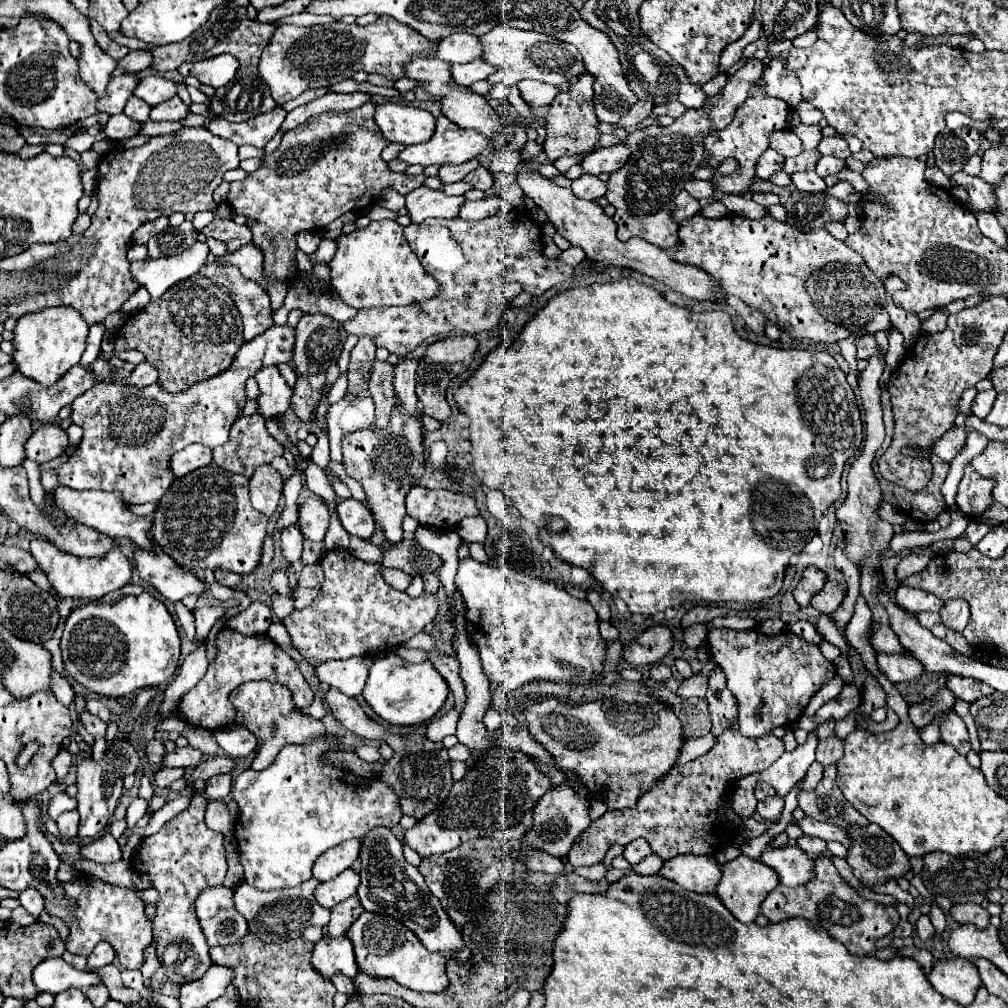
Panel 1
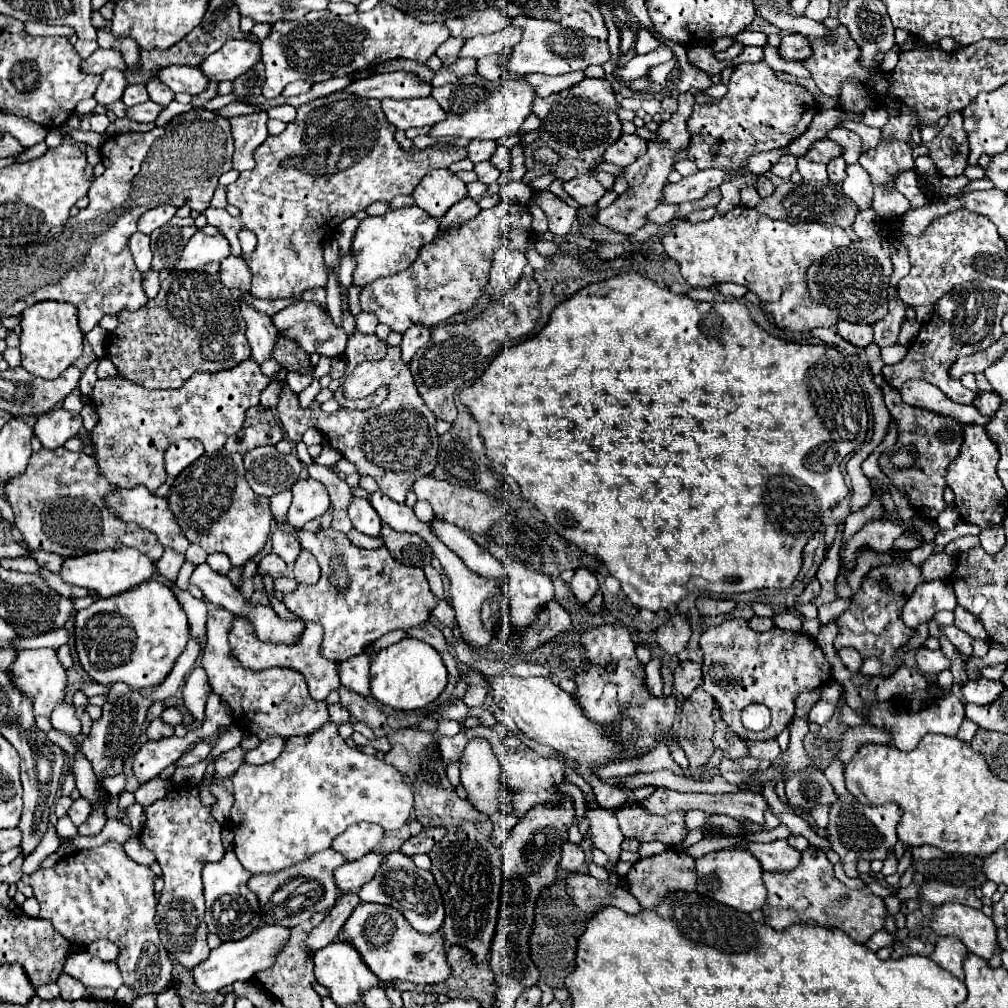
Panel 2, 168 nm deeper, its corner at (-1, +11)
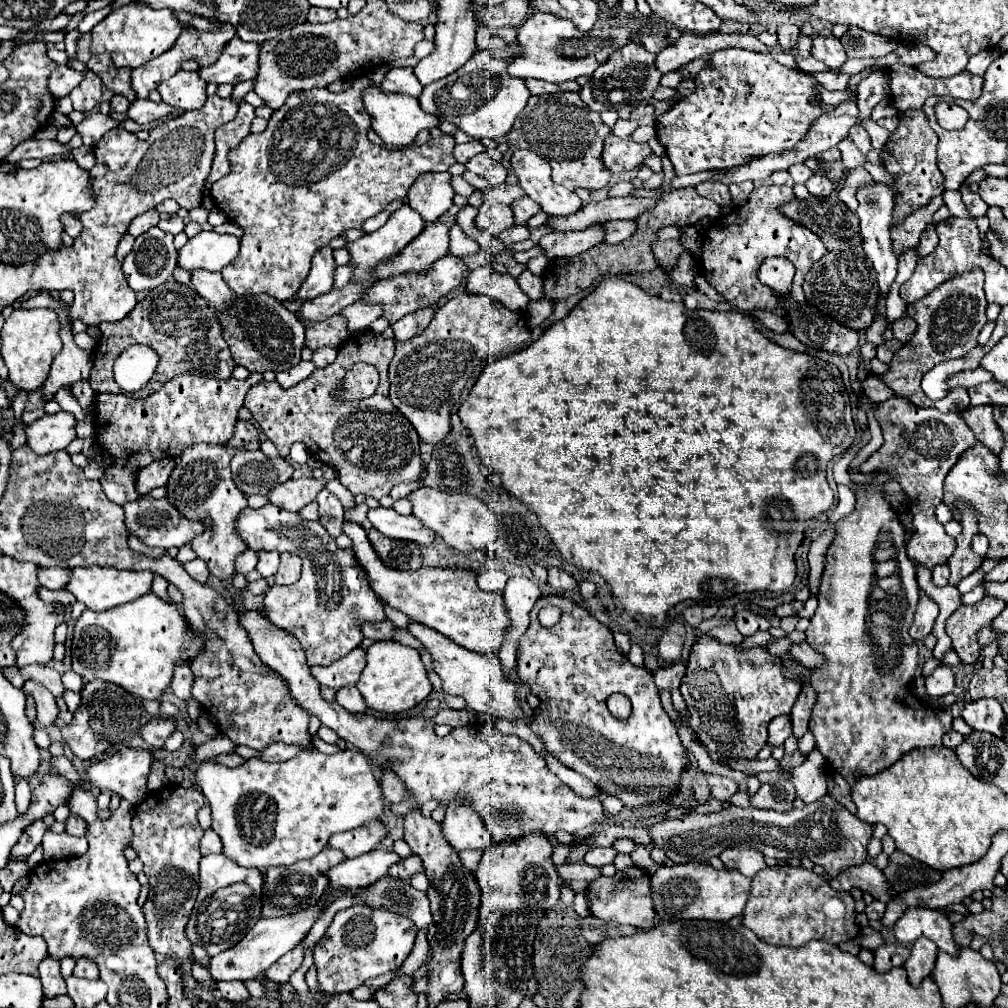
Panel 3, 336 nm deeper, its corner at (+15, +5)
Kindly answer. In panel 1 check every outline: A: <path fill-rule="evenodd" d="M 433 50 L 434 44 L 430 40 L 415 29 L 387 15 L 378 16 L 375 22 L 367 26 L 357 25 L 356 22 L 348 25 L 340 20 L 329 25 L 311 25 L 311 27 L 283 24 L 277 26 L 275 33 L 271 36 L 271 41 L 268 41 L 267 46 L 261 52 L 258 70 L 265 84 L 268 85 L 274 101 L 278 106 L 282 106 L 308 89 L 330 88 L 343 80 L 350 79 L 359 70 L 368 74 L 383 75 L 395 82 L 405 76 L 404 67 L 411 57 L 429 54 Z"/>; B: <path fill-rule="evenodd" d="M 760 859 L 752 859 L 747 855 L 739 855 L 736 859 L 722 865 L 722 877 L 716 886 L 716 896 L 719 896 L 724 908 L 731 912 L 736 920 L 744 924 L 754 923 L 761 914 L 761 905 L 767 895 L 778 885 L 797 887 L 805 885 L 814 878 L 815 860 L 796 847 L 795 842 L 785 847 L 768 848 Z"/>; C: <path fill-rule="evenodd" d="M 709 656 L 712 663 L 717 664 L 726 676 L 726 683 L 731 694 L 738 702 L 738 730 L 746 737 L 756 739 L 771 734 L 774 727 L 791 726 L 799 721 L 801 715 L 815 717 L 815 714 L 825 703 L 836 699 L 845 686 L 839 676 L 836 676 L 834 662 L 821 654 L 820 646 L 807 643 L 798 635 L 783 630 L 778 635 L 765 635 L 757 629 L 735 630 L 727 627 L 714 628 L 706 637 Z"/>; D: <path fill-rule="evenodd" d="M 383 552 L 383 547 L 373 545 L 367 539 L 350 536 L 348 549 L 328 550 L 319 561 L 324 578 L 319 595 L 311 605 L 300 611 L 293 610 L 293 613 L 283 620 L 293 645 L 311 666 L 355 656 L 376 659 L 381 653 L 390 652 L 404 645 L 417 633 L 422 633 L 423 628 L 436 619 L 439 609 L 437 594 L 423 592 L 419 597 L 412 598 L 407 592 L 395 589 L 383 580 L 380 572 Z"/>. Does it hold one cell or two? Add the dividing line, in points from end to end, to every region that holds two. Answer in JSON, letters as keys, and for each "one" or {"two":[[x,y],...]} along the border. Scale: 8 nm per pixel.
{"A":"one","B":{"two":[[759,860],[768,864],[775,871],[780,883]]},"C":{"two":[[835,677],[830,678],[811,696],[802,711],[803,713]]},"D":{"two":[[347,549],[363,560],[380,565]]}}

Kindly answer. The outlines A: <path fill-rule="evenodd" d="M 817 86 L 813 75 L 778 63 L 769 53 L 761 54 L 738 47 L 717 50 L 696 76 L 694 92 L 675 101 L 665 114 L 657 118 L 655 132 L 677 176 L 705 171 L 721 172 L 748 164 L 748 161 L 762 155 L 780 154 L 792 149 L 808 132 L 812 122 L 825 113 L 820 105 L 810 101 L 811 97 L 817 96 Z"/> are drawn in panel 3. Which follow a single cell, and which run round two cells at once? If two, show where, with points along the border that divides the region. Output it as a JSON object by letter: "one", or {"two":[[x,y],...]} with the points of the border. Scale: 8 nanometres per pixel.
{"A":"one"}

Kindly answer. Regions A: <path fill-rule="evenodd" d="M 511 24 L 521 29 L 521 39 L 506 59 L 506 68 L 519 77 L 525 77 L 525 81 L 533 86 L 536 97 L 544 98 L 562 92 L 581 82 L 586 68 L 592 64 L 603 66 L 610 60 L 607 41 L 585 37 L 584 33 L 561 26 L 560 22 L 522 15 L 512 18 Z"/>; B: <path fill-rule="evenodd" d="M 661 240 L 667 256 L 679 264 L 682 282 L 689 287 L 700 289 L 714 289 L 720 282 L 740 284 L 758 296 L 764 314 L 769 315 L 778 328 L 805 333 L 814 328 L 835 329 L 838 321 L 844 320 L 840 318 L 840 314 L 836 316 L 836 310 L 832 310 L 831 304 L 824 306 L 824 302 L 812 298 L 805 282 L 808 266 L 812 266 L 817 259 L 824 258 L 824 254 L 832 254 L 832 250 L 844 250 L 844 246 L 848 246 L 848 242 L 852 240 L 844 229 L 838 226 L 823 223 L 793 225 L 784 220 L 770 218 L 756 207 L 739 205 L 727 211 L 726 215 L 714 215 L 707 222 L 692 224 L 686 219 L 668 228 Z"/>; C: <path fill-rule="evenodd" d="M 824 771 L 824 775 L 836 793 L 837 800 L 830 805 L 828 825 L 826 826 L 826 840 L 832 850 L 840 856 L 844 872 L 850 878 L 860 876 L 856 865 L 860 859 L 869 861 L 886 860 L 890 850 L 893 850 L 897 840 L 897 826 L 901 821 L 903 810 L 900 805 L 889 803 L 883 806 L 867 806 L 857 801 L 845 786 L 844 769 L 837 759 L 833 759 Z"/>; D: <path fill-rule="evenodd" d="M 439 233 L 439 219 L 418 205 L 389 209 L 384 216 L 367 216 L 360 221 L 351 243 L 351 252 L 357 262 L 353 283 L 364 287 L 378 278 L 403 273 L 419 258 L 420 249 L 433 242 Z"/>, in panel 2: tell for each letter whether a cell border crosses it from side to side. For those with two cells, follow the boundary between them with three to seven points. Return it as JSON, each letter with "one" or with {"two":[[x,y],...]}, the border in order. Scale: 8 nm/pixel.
{"A":{"two":[[582,71],[573,70],[557,75],[531,72],[525,77]]},"B":"one","C":"one","D":"one"}

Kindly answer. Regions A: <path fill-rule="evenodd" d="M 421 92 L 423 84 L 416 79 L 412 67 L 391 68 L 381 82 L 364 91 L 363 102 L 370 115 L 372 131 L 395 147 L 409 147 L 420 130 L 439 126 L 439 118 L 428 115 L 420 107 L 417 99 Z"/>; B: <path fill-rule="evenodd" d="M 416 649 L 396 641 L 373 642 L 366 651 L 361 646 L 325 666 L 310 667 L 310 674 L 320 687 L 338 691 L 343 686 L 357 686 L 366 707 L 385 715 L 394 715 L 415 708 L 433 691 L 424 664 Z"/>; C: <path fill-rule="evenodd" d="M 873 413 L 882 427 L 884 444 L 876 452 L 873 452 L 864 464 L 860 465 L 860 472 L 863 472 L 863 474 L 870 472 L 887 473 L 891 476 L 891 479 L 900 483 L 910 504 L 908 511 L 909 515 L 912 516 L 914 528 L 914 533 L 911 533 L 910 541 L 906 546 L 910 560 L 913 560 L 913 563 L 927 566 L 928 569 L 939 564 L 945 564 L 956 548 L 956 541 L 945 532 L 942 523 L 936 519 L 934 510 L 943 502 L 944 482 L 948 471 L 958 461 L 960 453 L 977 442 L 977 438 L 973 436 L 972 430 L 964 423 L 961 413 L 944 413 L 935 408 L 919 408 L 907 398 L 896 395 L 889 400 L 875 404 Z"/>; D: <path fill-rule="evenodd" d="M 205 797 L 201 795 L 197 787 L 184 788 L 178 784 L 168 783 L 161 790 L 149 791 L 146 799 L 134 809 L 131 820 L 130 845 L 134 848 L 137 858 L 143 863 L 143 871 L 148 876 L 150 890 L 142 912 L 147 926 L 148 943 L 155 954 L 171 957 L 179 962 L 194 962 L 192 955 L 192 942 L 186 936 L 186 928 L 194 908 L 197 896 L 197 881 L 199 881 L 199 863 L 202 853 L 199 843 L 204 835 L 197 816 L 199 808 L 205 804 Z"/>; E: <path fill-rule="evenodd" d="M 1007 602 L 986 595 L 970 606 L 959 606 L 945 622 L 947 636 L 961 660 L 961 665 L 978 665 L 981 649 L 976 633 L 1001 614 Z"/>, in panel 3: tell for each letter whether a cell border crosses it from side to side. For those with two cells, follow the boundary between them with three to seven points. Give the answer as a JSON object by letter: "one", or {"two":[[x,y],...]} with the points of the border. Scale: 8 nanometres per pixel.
{"A":{"two":[[377,85],[385,93],[399,92],[412,95],[416,99]]},"B":{"two":[[365,651],[366,661],[359,673],[357,682],[354,684]]},"C":"one","D":"one","E":"one"}

